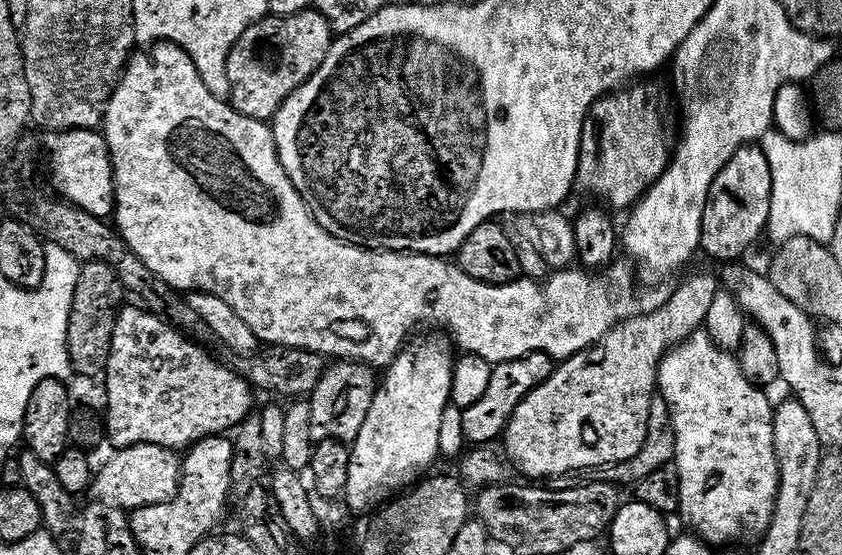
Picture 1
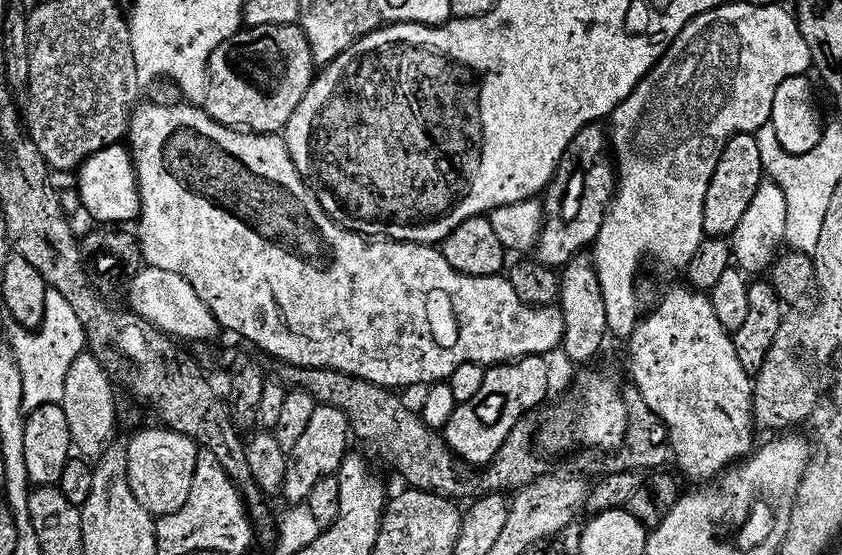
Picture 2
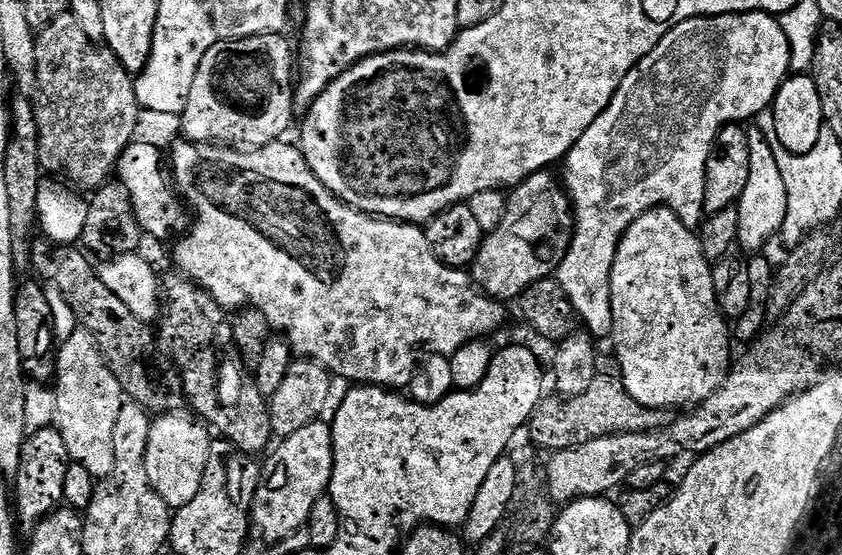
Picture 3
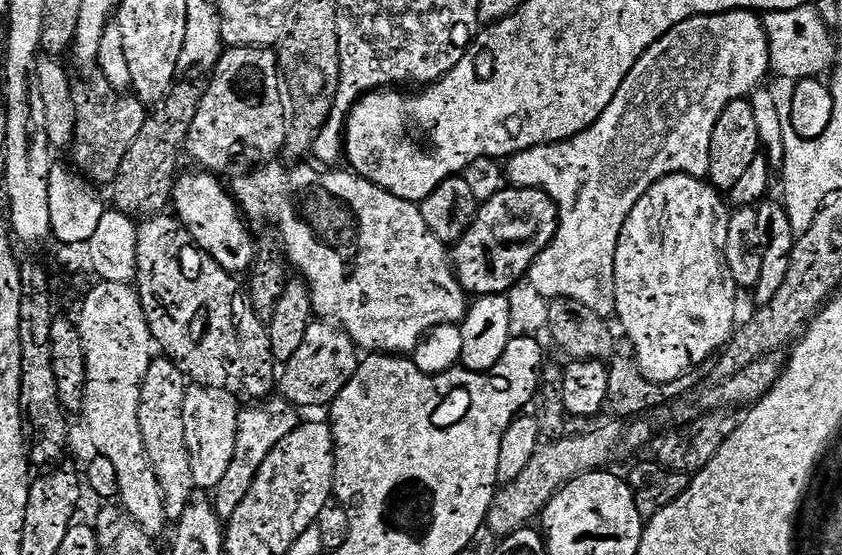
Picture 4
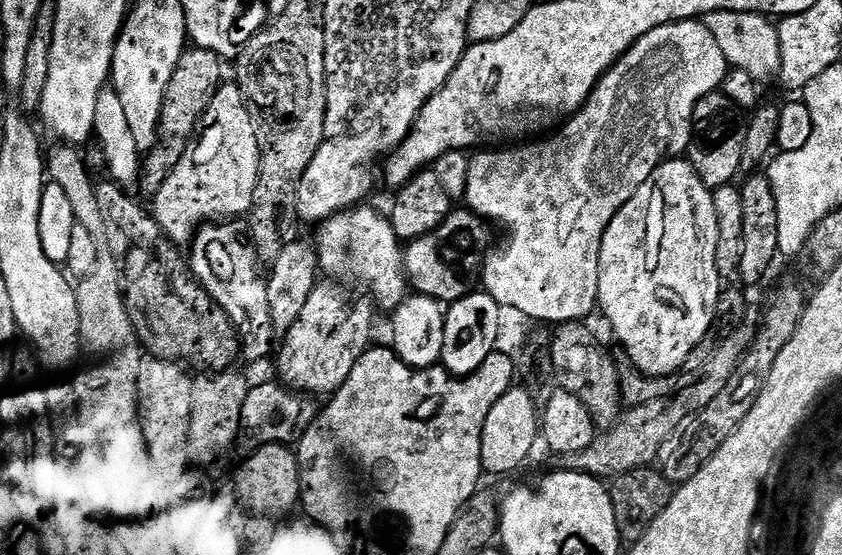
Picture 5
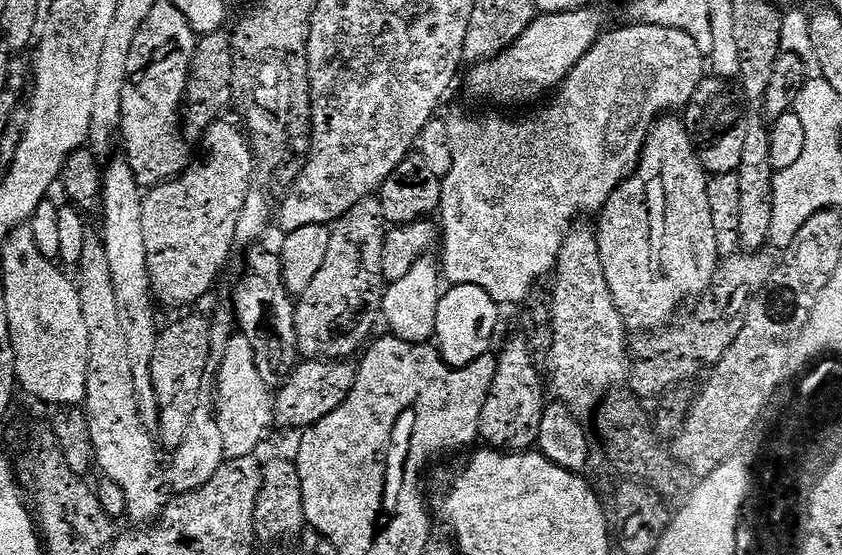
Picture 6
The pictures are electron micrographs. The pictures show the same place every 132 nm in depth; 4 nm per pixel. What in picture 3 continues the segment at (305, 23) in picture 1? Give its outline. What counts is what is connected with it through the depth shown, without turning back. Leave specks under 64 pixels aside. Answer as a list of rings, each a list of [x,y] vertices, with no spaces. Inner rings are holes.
[[[270,32],[240,39],[217,39],[216,44],[206,50],[198,74],[194,74],[194,86],[190,86],[190,98],[182,114],[183,135],[193,142],[243,146],[248,150],[277,143],[294,117],[294,84],[288,81],[294,76],[294,44],[286,36]]]

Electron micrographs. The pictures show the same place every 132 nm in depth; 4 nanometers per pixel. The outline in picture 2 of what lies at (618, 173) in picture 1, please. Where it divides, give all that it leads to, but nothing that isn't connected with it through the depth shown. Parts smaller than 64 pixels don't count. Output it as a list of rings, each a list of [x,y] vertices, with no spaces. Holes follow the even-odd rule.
[[[585,126],[570,142],[554,178],[542,196],[544,224],[534,252],[541,264],[563,269],[572,257],[581,255],[596,243],[608,206],[616,194],[617,177],[614,164],[604,157],[606,132],[600,126]]]

